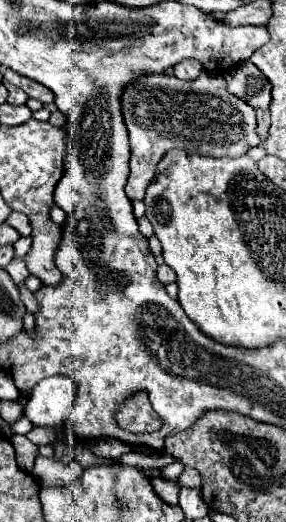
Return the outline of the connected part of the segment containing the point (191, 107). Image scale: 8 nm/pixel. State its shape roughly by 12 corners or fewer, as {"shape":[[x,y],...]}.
{"shape":[[148,72],[120,104],[142,200],[168,148],[242,156],[256,110],[222,74]]}

